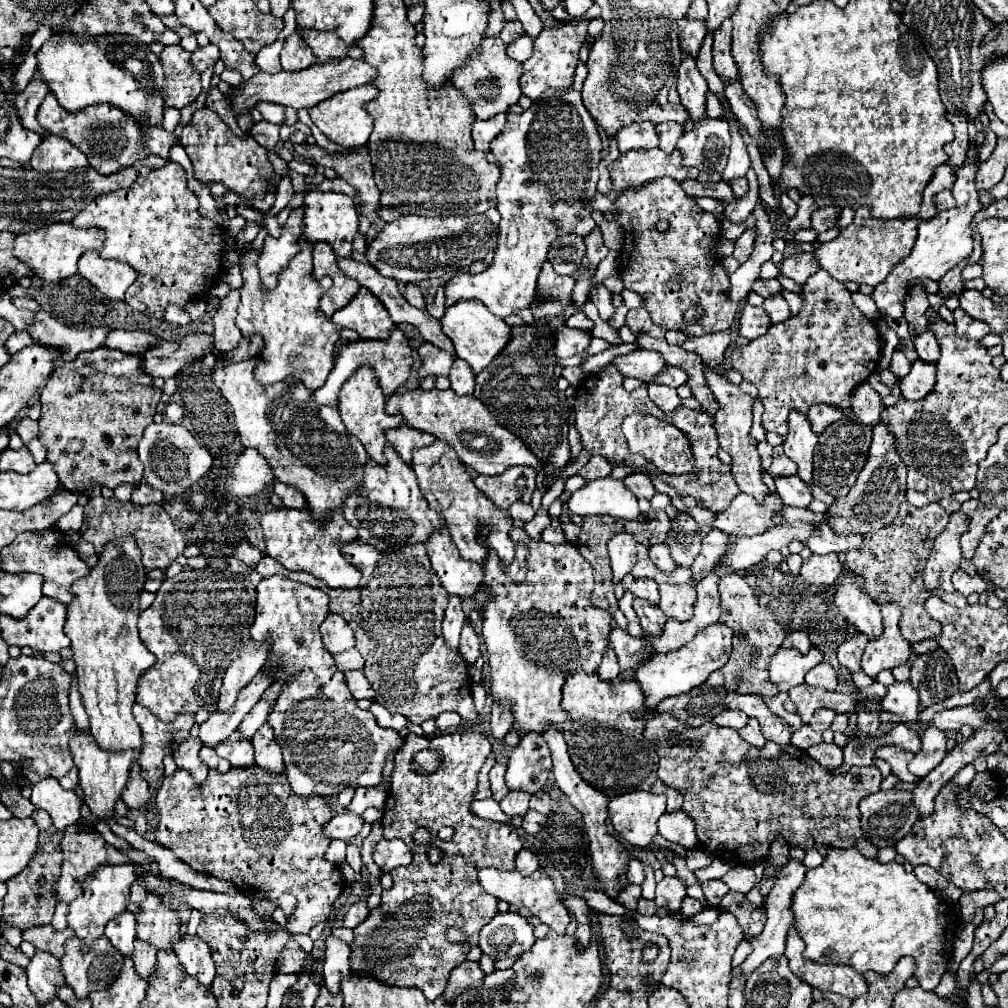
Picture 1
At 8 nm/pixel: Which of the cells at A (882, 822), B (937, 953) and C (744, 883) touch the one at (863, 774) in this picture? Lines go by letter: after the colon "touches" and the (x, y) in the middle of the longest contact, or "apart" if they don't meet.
A: touches (860, 821)
B: touches (850, 847)
C: touches (743, 865)

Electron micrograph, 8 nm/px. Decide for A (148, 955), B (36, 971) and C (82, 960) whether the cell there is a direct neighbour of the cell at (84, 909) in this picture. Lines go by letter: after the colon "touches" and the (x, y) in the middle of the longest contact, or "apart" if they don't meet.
A: apart
B: apart
C: touches (89, 946)

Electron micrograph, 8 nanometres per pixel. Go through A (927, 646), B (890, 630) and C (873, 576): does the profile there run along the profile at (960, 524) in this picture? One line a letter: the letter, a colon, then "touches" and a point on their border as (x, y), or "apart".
A: apart
B: apart
C: touches (930, 551)

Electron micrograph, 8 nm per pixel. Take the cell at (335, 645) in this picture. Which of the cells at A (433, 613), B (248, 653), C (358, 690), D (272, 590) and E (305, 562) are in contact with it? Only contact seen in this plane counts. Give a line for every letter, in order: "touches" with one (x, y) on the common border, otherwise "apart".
A: touches (347, 625)
B: apart
C: apart
D: touches (321, 636)
E: apart

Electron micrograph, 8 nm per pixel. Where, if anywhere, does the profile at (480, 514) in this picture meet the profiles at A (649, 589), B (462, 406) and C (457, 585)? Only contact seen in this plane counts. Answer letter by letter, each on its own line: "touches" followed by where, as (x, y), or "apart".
A: apart
B: touches (456, 454)
C: touches (463, 557)

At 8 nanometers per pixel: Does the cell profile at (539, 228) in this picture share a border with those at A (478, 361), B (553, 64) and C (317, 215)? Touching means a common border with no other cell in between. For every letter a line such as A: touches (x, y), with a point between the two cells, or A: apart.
A: touches (482, 304)
B: touches (552, 88)
C: apart

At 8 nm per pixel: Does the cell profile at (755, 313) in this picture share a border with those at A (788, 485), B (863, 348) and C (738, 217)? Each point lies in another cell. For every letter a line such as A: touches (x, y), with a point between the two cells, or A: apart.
A: apart
B: touches (761, 335)
C: apart

